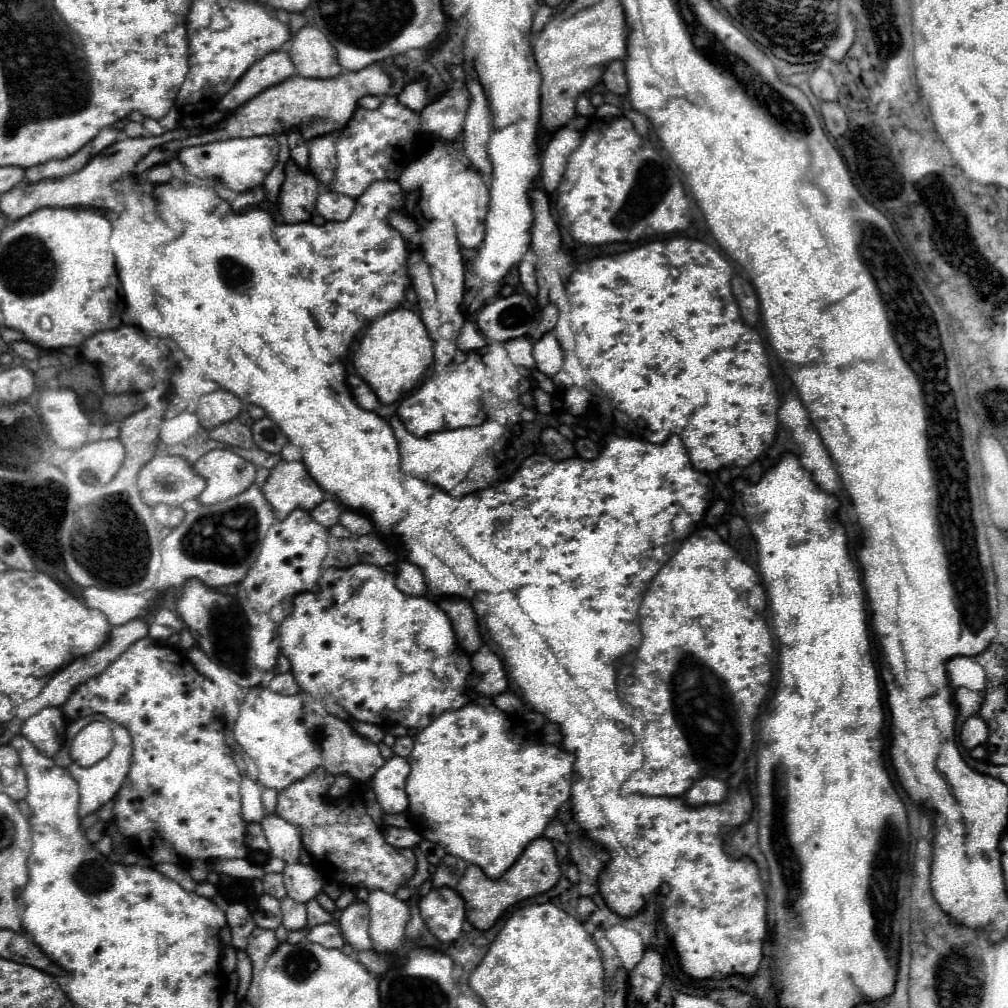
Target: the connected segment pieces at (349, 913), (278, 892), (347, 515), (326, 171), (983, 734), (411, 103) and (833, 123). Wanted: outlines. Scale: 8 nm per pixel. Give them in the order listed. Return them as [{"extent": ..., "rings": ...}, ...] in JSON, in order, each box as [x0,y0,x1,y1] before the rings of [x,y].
[{"extent":[340,901,370,951],"rings":[[[354,901],[340,915],[340,929],[344,939],[356,949],[364,951],[370,949],[370,935],[368,935],[368,907],[364,901]]]},{"extent":[262,873,286,899],"rings":[[[268,873],[262,879],[264,883],[264,891],[276,899],[284,899],[286,897],[286,887],[282,881],[282,873]]]},{"extent":[340,509,374,535],"rings":[[[344,509],[344,513],[340,515],[340,525],[344,525],[346,529],[352,531],[352,535],[370,535],[374,533],[374,527],[372,527],[372,521],[356,511],[350,511],[350,509]]]},{"extent":[308,135,336,183],"rings":[[[334,135],[312,139],[308,143],[308,149],[310,149],[310,163],[308,163],[310,173],[322,183],[330,183],[330,179],[334,177],[334,167],[336,167]]]},{"extent":[960,717,988,749],"rings":[[[970,717],[964,725],[962,725],[962,731],[960,731],[960,743],[966,747],[966,749],[974,749],[982,743],[986,743],[988,739],[988,727],[984,723],[984,719],[980,717]]]},{"extent":[398,81,428,113],"rings":[[[414,81],[404,87],[404,91],[398,95],[398,101],[408,107],[414,113],[420,113],[428,105],[428,95],[426,95],[426,83],[424,81]]]},{"extent":[820,103,848,139],"rings":[[[822,103],[820,111],[822,111],[822,119],[824,119],[828,133],[834,139],[842,137],[848,129],[848,119],[846,119],[846,113],[842,111],[842,107],[838,103]]]}]

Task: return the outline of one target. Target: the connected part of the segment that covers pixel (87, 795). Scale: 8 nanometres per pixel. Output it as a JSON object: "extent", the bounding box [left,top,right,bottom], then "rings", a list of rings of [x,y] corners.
{"extent":[54,715,132,819],"rings":[[[90,715],[90,717],[84,717],[84,719],[78,719],[78,721],[70,723],[70,725],[68,725],[68,731],[66,731],[66,743],[70,743],[70,741],[74,739],[74,735],[76,735],[82,727],[86,727],[86,723],[92,723],[92,721],[108,723],[108,725],[112,727],[112,733],[114,733],[114,741],[116,741],[114,751],[110,751],[110,755],[108,755],[104,761],[98,761],[98,763],[92,765],[92,767],[80,767],[80,765],[76,765],[76,763],[70,759],[70,755],[68,755],[68,745],[64,745],[64,747],[58,751],[58,755],[54,755],[54,763],[58,763],[58,767],[68,769],[70,775],[74,777],[74,781],[78,783],[78,789],[80,789],[80,809],[78,809],[78,815],[80,815],[80,819],[84,819],[86,815],[98,811],[104,803],[108,803],[108,801],[112,801],[112,799],[116,797],[116,793],[120,791],[120,787],[122,787],[122,783],[124,783],[124,779],[126,779],[128,771],[130,771],[130,757],[132,757],[132,739],[130,739],[130,733],[128,733],[124,727],[120,727],[118,723],[114,723],[114,721],[110,721],[108,717],[104,717],[104,715]]]}

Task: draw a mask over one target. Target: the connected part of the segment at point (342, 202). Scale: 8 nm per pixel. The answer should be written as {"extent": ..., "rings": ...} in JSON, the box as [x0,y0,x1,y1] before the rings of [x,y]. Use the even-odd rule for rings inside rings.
{"extent":[316,191,356,221],"rings":[[[324,191],[324,193],[320,193],[320,197],[316,201],[316,211],[326,221],[346,221],[352,215],[354,205],[356,205],[356,199],[352,199],[348,195]]]}

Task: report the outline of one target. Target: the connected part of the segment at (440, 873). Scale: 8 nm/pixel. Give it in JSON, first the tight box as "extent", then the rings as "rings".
{"extent":[432,855,468,887],"rings":[[[446,855],[442,863],[438,865],[436,873],[432,875],[432,885],[434,887],[456,887],[458,879],[464,875],[468,863],[464,859],[458,859],[454,855]]]}

